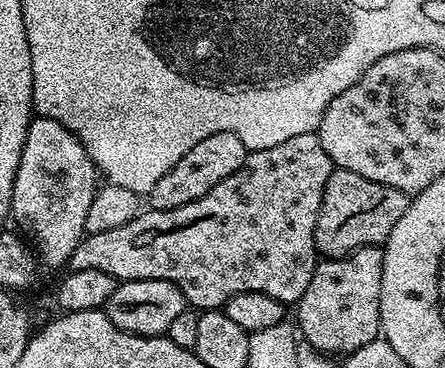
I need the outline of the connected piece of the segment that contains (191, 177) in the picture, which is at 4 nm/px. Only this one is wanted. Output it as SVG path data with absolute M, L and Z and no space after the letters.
M214 132L214 136L206 136L206 140L194 144L194 148L190 148L190 152L186 152L186 156L182 156L182 160L178 160L178 164L174 164L174 168L170 168L170 172L166 172L162 180L154 184L154 188L150 188L146 196L147 205L154 210L169 210L182 208L182 204L190 204L197 202L199 198L205 198L210 188L222 184L226 176L242 168L249 153L242 140L234 136L234 132Z

